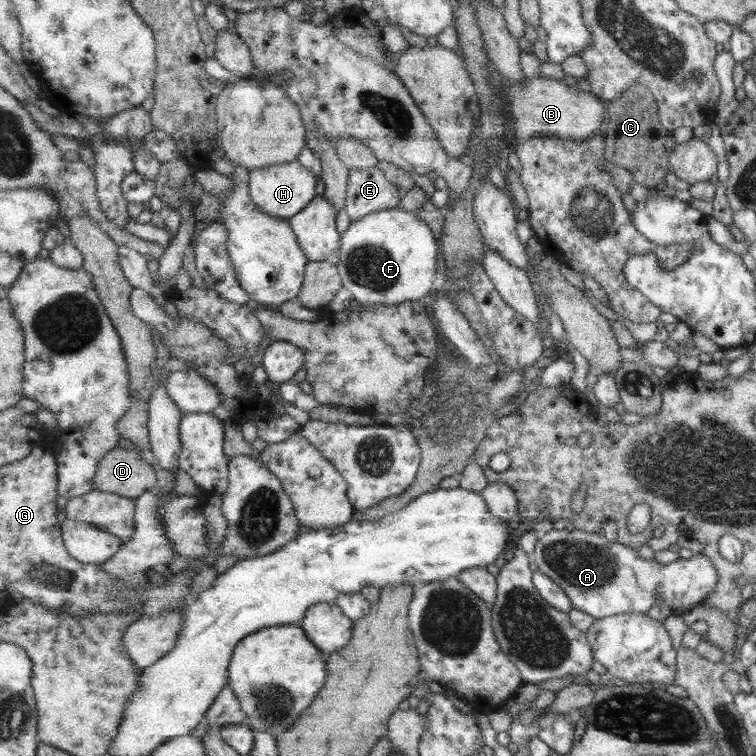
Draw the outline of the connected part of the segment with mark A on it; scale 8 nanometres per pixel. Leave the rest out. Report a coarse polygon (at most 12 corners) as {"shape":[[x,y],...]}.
{"shape":[[575,527],[533,560],[595,619],[682,615],[718,583],[700,553],[661,564]]}

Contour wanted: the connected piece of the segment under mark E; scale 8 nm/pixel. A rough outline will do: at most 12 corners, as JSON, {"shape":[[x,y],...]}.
{"shape":[[378,167],[350,170],[352,221],[398,208],[403,192]]}

